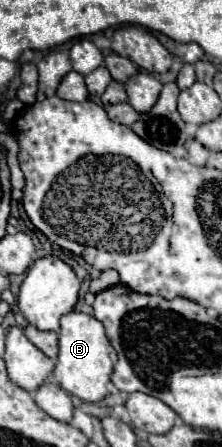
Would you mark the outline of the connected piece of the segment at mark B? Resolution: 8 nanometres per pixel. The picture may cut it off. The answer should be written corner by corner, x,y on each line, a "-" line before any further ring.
79,311
67,313
67,317
61,319
59,357
53,375
67,393
79,397
85,403
95,403
105,399
109,395
107,383
111,379
115,363
117,363
117,353
111,347
101,321
95,321
93,315
85,315

